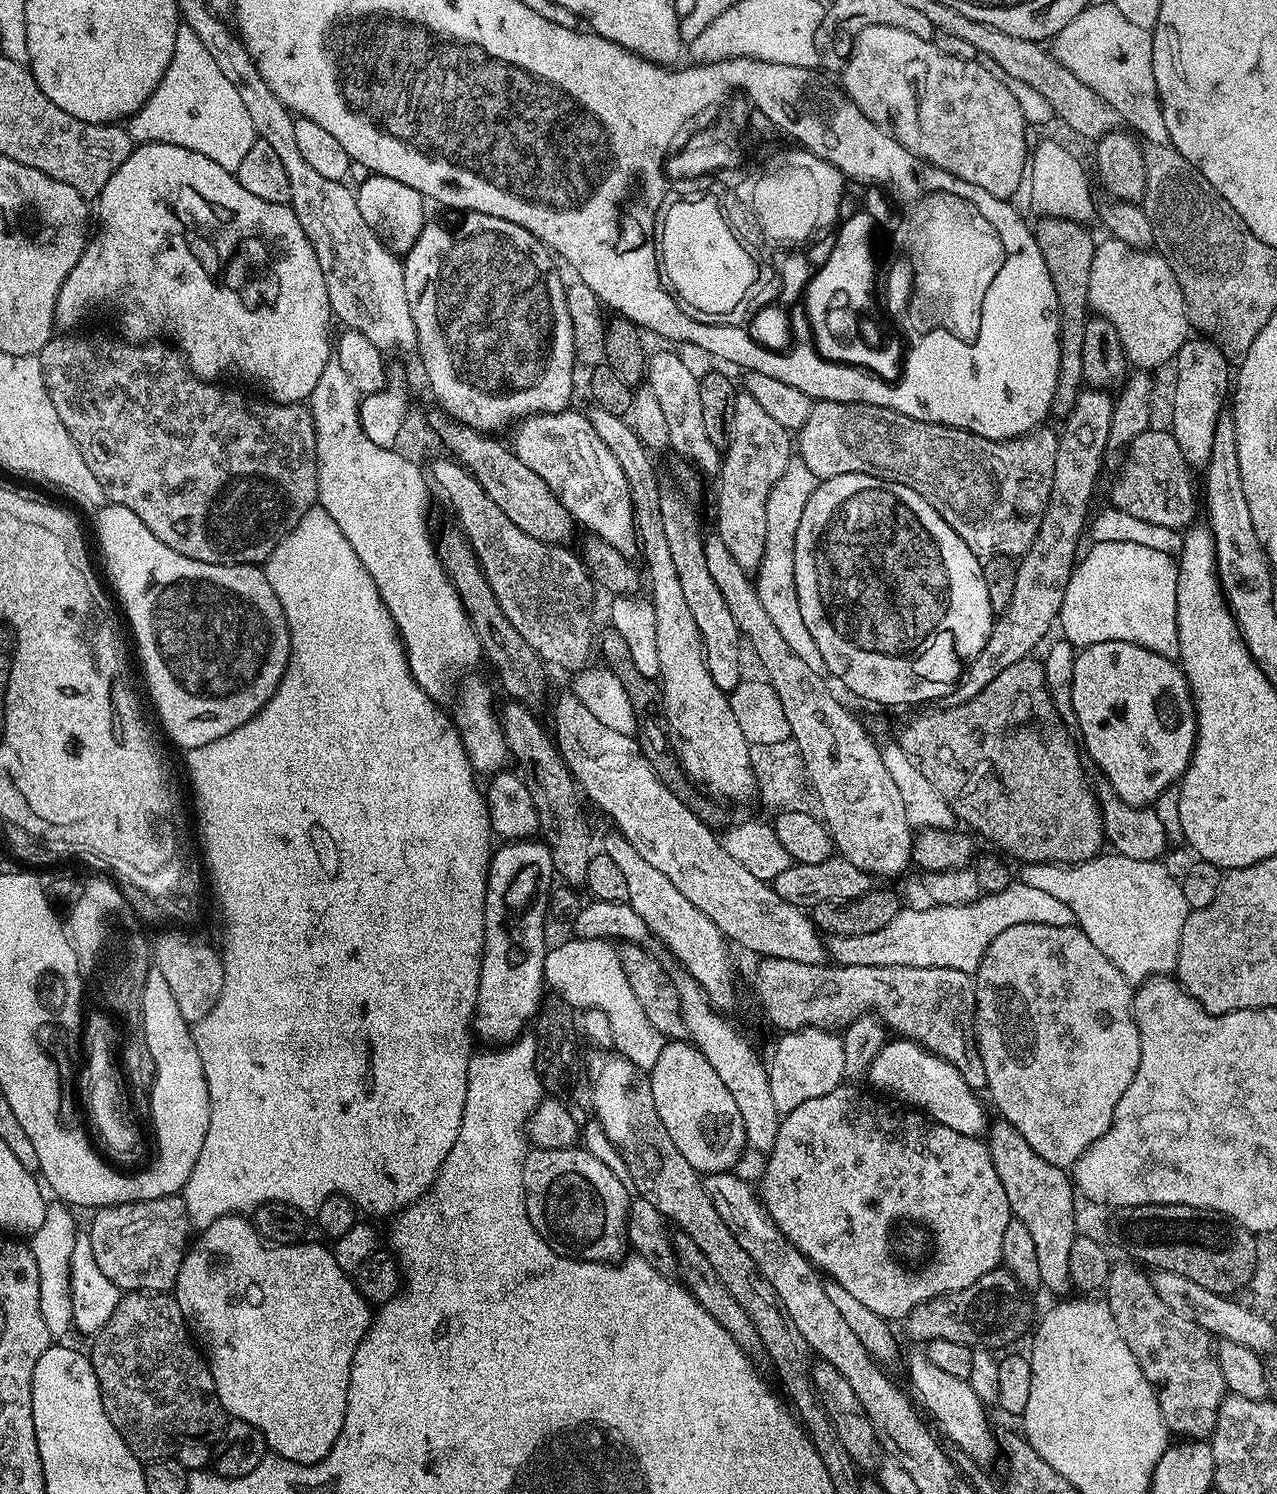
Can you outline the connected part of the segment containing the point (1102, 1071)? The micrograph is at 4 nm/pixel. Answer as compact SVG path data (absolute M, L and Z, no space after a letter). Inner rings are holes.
M1041 924L1010 926L1002 930L1002 934L998 934L998 938L994 938L990 946L986 946L974 973L974 985L976 992L974 1043L976 1049L980 1051L982 1066L986 1070L986 1092L992 1095L992 1100L1000 1111L997 1113L1006 1123L1014 1126L1014 1130L1018 1130L1018 1134L1022 1134L1026 1142L1030 1142L1034 1154L1046 1158L1046 1162L1067 1169L1076 1163L1076 1159L1092 1143L1102 1138L1102 1134L1106 1134L1114 1118L1114 1106L1118 1106L1118 1098L1126 1094L1126 1086L1130 1086L1134 1078L1134 1070L1138 1070L1140 1043L1138 1042L1138 1026L1132 1017L1133 985L1118 970L1118 966L1114 966L1114 962L1110 962L1110 958L1106 958L1106 954L1102 954L1102 950L1098 950L1098 946L1090 942L1090 938L1086 938L1081 928L1042 926Z

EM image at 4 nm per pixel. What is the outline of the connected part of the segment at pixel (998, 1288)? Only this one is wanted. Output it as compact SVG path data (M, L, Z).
M997 1266L994 1270L982 1274L978 1282L970 1282L970 1286L962 1290L935 1296L914 1306L908 1316L904 1317L902 1327L908 1331L908 1336L912 1340L927 1342L947 1338L950 1342L967 1344L973 1350L997 1350L996 1348L1004 1348L1007 1344L1014 1343L1024 1331L1027 1333L1033 1327L1032 1304L1024 1295L1025 1289L1012 1277L1011 1272L1003 1266Z

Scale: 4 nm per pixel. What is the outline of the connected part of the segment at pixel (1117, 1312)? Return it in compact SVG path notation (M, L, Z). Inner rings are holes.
M1127 1263L1120 1264L1117 1268L1115 1265L1109 1271L1106 1285L1106 1299L1110 1314L1114 1314L1114 1322L1118 1322L1118 1334L1122 1334L1126 1346L1130 1346L1130 1354L1134 1354L1144 1377L1154 1385L1160 1413L1169 1433L1176 1435L1177 1432L1180 1435L1177 1437L1193 1440L1211 1437L1212 1431L1216 1429L1216 1415L1226 1395L1222 1370L1216 1360L1214 1343L1212 1344L1213 1337L1202 1326L1174 1314L1174 1311L1158 1298L1149 1273L1141 1270L1135 1263Z

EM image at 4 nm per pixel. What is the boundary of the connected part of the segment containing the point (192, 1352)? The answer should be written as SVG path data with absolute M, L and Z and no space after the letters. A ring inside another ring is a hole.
M143 1290L125 1291L114 1314L110 1314L110 1322L106 1322L106 1326L95 1333L93 1340L96 1341L92 1344L90 1359L98 1378L104 1409L126 1446L130 1446L130 1450L141 1462L171 1457L184 1440L212 1442L224 1435L230 1417L218 1398L207 1359L194 1343L193 1333L175 1295Z

